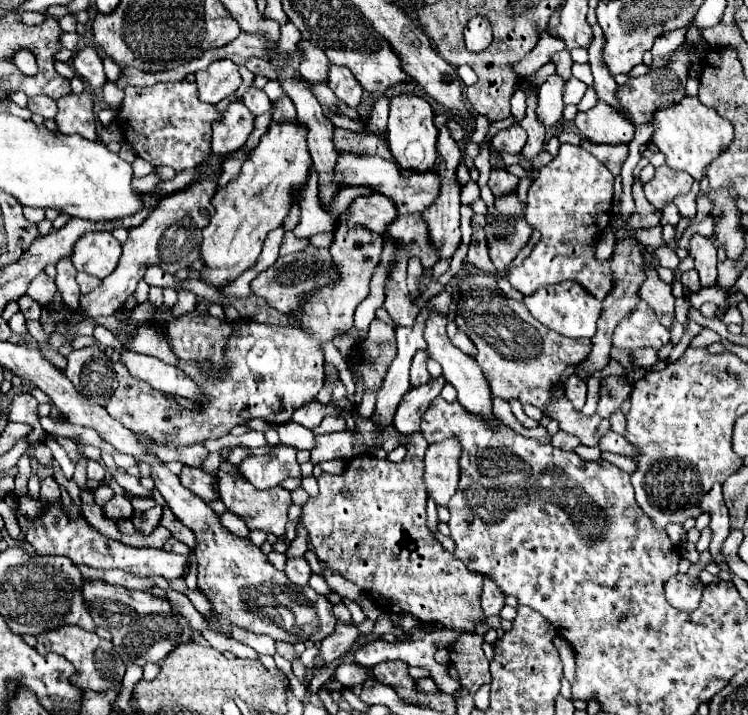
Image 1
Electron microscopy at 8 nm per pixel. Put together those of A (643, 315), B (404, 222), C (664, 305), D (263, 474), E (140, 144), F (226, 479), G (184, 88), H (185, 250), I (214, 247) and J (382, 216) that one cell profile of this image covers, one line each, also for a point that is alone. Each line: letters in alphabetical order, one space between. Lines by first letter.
A
B
C
D
E G
F
H
I
J

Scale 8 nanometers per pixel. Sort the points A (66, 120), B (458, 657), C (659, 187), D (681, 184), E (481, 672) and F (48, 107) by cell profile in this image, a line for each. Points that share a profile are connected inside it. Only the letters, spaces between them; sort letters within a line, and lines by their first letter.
A
B E
C D
F

